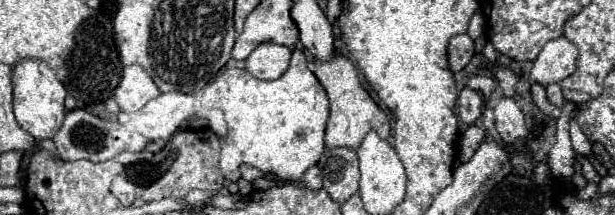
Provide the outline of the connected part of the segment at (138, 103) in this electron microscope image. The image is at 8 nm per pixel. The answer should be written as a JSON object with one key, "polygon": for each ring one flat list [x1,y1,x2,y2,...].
{"polygon":[[140,65,124,67,122,81,114,91,114,99,118,101,120,109,126,113,140,111,150,99,156,99,160,95,156,83]]}

